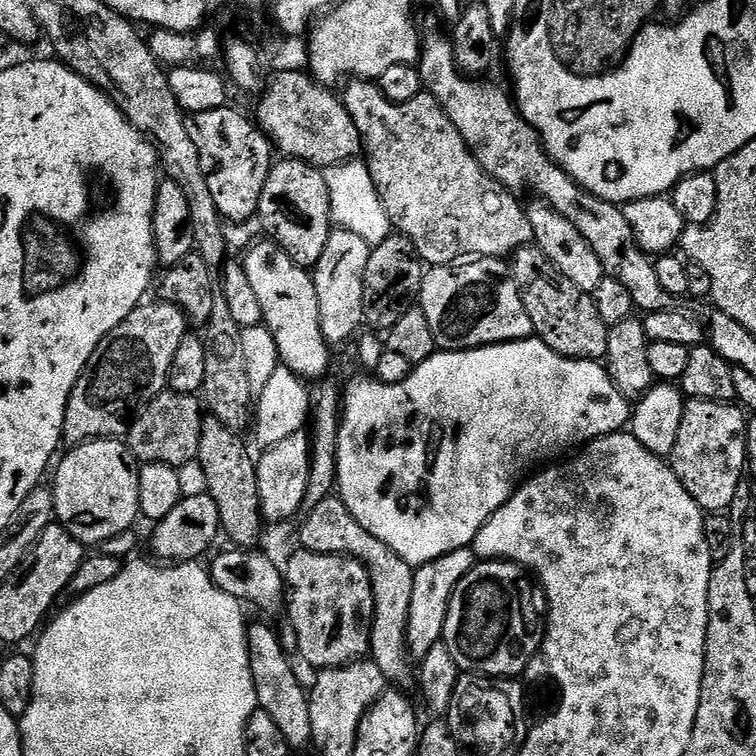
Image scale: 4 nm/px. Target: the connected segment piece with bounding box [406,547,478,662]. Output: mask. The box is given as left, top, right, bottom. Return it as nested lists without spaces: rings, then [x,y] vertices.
[[[467,547],[459,548],[458,550],[450,550],[450,554],[442,554],[442,558],[438,558],[429,564],[421,564],[415,569],[414,594],[410,597],[410,622],[406,626],[408,654],[413,661],[419,662],[422,658],[426,658],[427,652],[436,644],[443,641],[446,614],[450,610],[450,598],[454,594],[458,582],[462,582],[462,578],[466,578],[466,574],[470,574],[470,570],[477,562],[478,557],[476,553],[472,551],[471,547]]]

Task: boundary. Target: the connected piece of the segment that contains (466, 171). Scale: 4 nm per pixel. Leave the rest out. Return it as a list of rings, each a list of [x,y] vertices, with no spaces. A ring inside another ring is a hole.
[[[355,78],[349,79],[343,88],[344,105],[360,131],[362,152],[374,178],[374,186],[392,220],[392,227],[399,235],[412,239],[415,253],[425,265],[452,266],[465,258],[508,258],[533,243],[525,205],[520,205],[513,193],[478,166],[462,134],[458,134],[446,110],[442,110],[438,98],[422,91],[419,96],[399,104],[383,93],[379,83]]]

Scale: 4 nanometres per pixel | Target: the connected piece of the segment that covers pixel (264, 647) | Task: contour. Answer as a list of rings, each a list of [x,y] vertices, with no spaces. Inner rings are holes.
[[[268,624],[247,625],[248,657],[250,658],[250,674],[254,678],[254,690],[259,711],[270,714],[282,736],[286,738],[289,749],[309,747],[312,744],[310,730],[309,689],[300,685],[296,672],[292,669],[290,654],[282,646],[280,632]]]

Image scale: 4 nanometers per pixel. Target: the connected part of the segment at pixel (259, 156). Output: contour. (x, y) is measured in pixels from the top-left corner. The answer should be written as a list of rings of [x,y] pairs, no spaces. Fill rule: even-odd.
[[[225,106],[218,110],[193,112],[188,120],[190,138],[194,138],[194,146],[198,146],[198,158],[202,158],[202,174],[206,178],[206,187],[218,206],[221,217],[225,221],[248,220],[255,217],[260,210],[262,186],[266,186],[266,178],[274,163],[274,145],[255,123],[252,124],[233,106]]]

